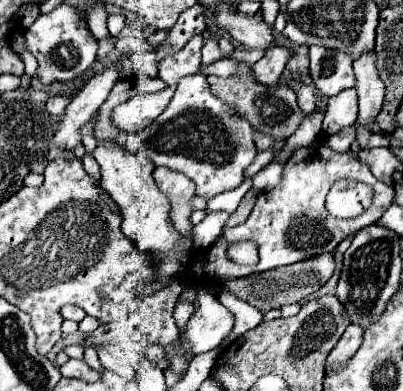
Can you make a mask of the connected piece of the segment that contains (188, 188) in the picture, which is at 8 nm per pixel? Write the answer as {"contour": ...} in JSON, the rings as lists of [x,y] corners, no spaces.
{"contour":[[[156,167],[152,173],[153,179],[160,191],[176,205],[176,221],[180,221],[180,235],[192,241],[192,197],[194,197],[194,183],[186,179],[186,175],[170,171],[166,167]]]}

